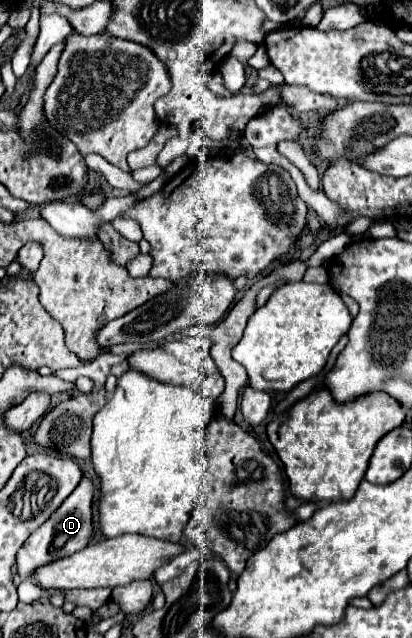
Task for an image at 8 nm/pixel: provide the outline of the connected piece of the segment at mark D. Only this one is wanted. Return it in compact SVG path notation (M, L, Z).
M83 476L79 486L65 498L65 502L51 514L51 518L43 526L39 526L29 536L29 540L19 548L17 564L19 564L21 578L29 578L35 568L39 568L47 562L65 558L67 554L79 552L89 544L89 540L93 536L93 508L91 508L93 496L95 496L95 484L87 476Z

